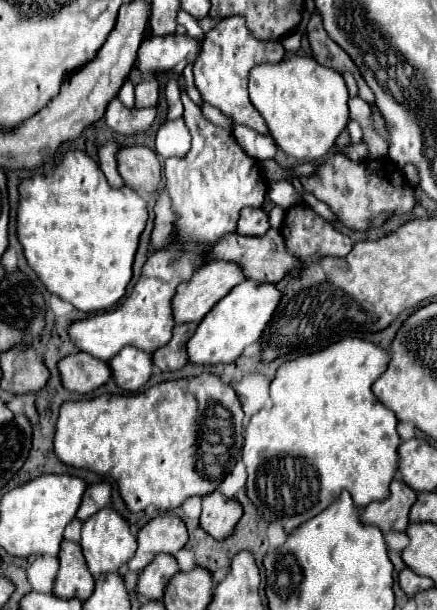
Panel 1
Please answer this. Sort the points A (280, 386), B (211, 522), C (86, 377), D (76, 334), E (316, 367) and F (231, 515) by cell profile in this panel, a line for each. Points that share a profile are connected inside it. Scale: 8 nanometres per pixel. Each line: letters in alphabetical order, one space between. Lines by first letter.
A E
B F
C
D

